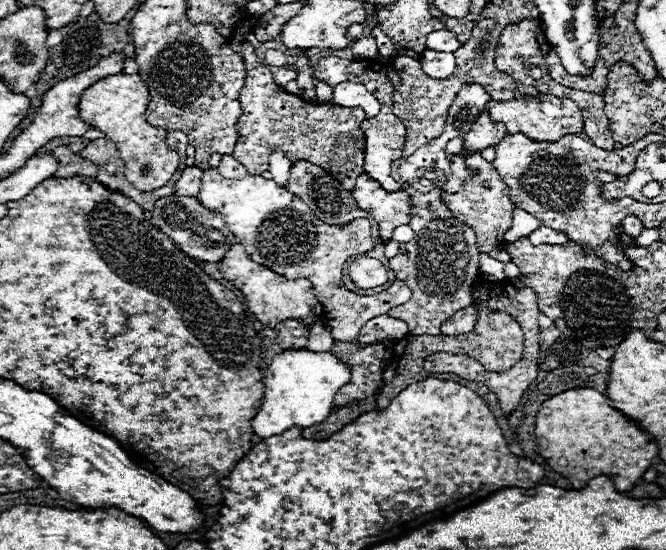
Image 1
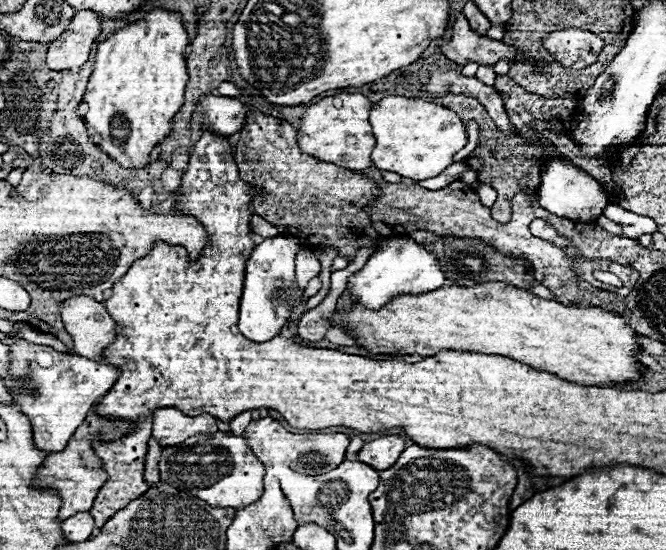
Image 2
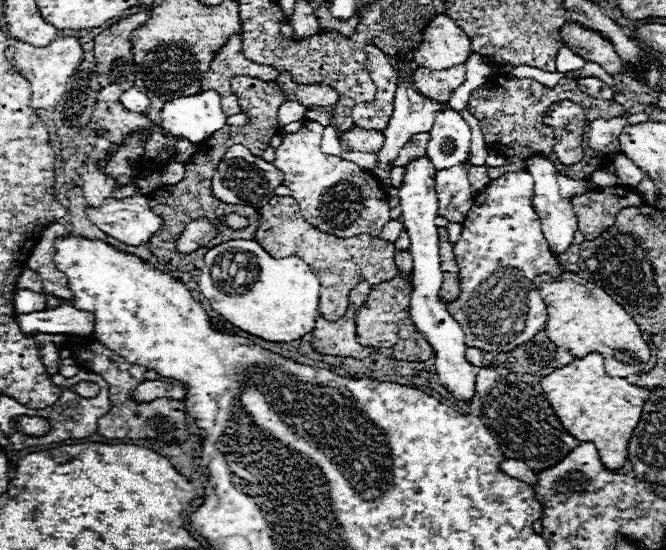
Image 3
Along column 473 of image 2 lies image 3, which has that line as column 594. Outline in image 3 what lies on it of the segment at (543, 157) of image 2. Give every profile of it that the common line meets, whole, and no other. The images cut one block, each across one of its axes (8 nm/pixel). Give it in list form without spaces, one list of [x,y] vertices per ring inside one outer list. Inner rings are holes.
[[[492,76],[492,78],[488,78],[488,82],[478,86],[476,90],[472,90],[472,94],[468,98],[468,110],[478,118],[484,140],[492,152],[500,152],[506,158],[516,156],[522,160],[538,154],[538,156],[552,160],[552,164],[556,166],[556,170],[560,170],[560,174],[582,180],[582,178],[590,176],[594,170],[600,170],[608,162],[608,158],[600,152],[592,152],[586,148],[584,158],[574,166],[564,166],[558,160],[558,156],[552,150],[552,128],[546,128],[542,124],[542,116],[548,112],[548,108],[552,104],[562,102],[562,100],[572,100],[572,102],[580,104],[584,108],[584,116],[588,122],[596,120],[596,118],[608,120],[608,118],[616,118],[616,116],[624,114],[622,104],[618,104],[614,100],[592,98],[592,96],[580,92],[576,86],[576,80],[562,78],[554,88],[548,88],[532,78],[506,78],[506,76]]]

